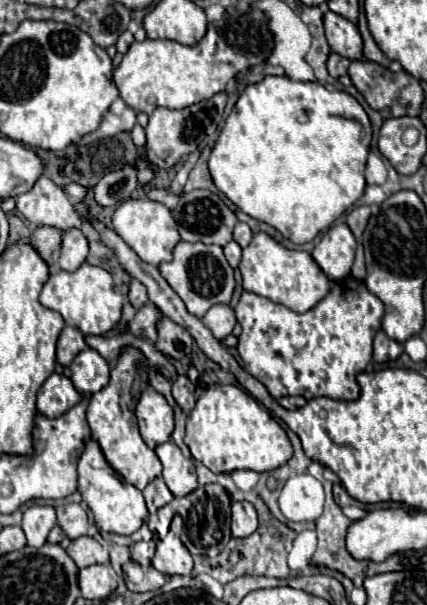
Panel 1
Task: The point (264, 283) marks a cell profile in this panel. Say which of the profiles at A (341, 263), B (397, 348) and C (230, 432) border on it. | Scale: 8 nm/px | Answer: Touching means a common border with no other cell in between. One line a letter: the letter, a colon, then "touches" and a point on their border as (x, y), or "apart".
A: touches (320, 268)
B: apart
C: apart

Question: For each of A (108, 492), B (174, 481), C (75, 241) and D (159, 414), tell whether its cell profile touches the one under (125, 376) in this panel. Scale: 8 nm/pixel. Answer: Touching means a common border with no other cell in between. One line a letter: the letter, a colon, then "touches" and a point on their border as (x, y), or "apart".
A: touches (111, 465)
B: touches (159, 460)
C: apart
D: touches (138, 428)

